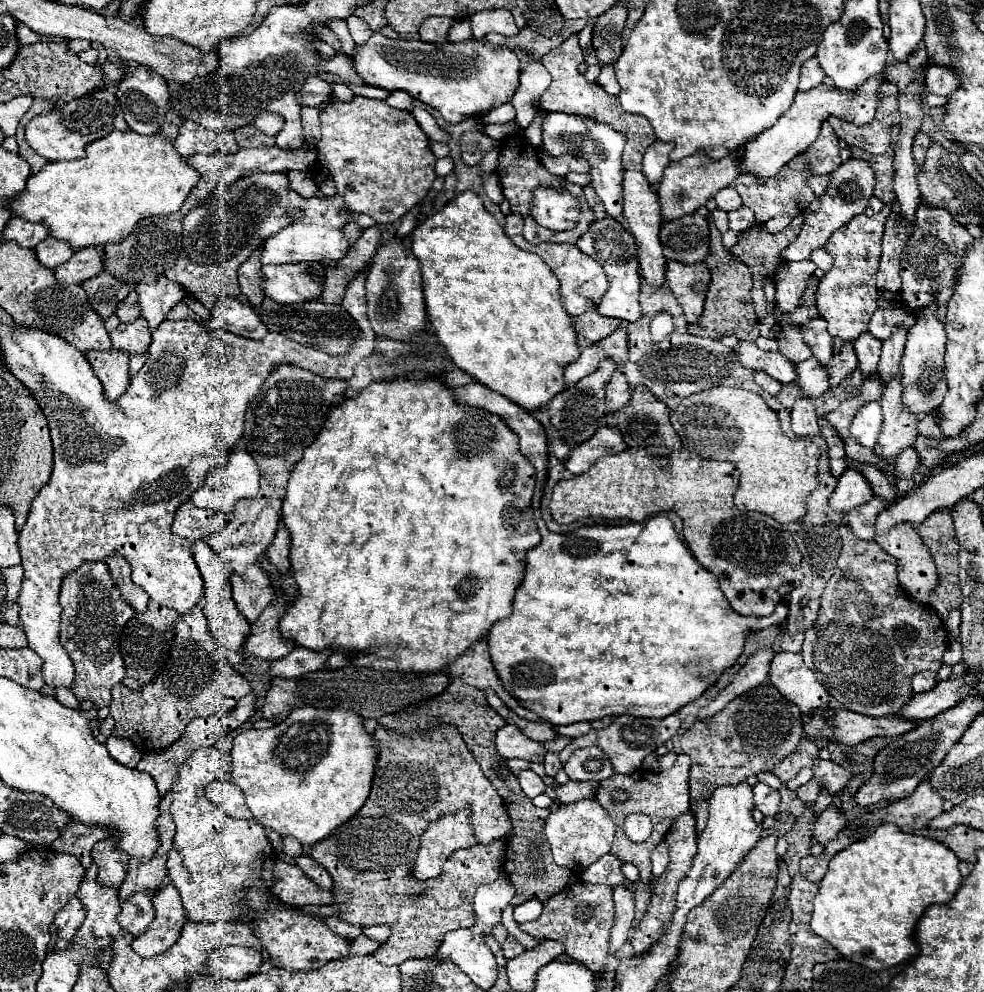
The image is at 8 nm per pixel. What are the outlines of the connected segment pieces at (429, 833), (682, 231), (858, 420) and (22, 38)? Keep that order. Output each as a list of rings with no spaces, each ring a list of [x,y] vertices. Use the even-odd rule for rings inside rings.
[[[462,808],[426,826],[418,844],[414,868],[410,872],[416,880],[434,878],[436,874],[440,874],[446,858],[452,852],[478,844],[470,828],[470,814],[470,808]]]
[[[698,212],[664,220],[660,228],[660,242],[666,260],[682,264],[702,262],[708,254],[708,222]]]
[[[874,400],[874,402],[866,402],[866,406],[862,406],[858,414],[854,414],[850,432],[856,438],[856,442],[860,442],[866,448],[872,448],[878,440],[880,426],[882,426],[882,408]]]
[[[16,22],[16,38],[20,44],[36,44],[36,42],[62,42],[62,38],[46,38],[40,34],[34,34],[26,24]]]

